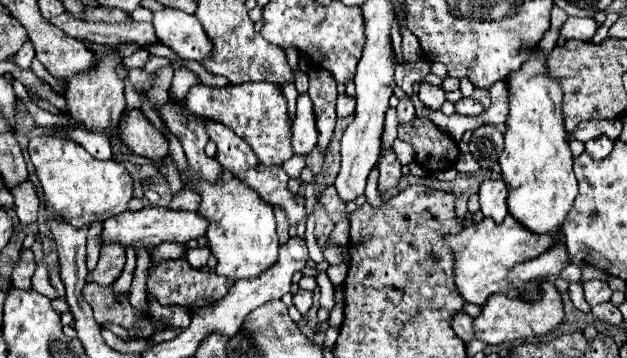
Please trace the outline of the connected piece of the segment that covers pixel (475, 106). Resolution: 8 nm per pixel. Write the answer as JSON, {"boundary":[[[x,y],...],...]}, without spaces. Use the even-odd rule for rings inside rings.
{"boundary":[[[464,97],[462,101],[456,103],[456,111],[460,115],[480,115],[484,111],[484,105],[474,97]]]}

